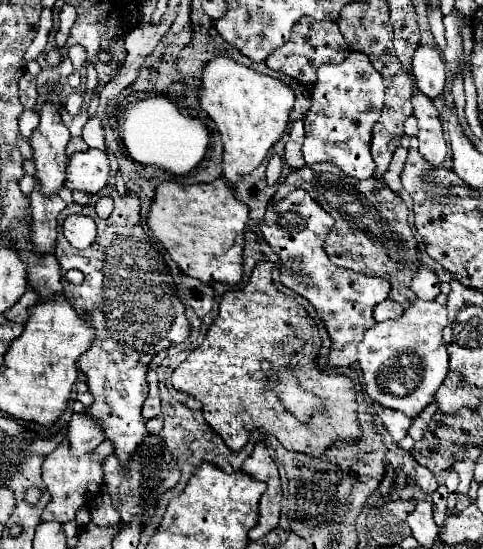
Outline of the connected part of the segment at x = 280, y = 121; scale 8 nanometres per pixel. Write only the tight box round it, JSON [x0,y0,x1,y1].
[201,57,295,185]

